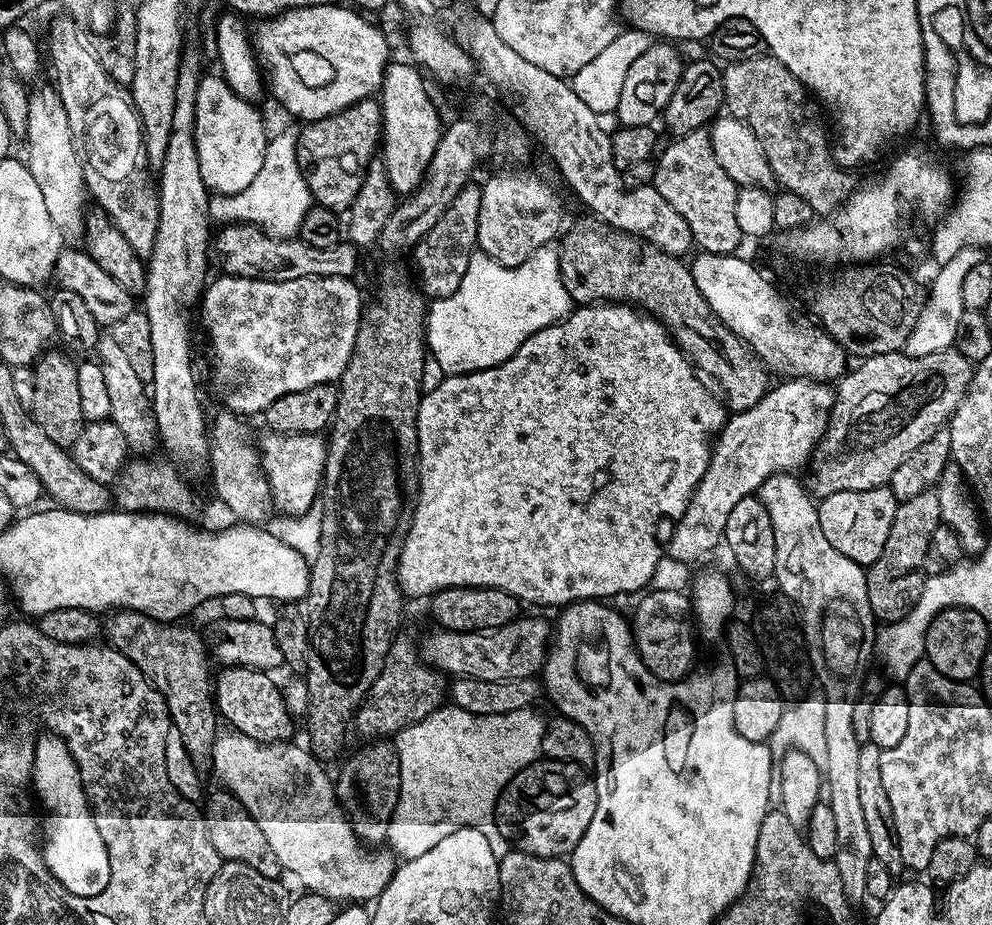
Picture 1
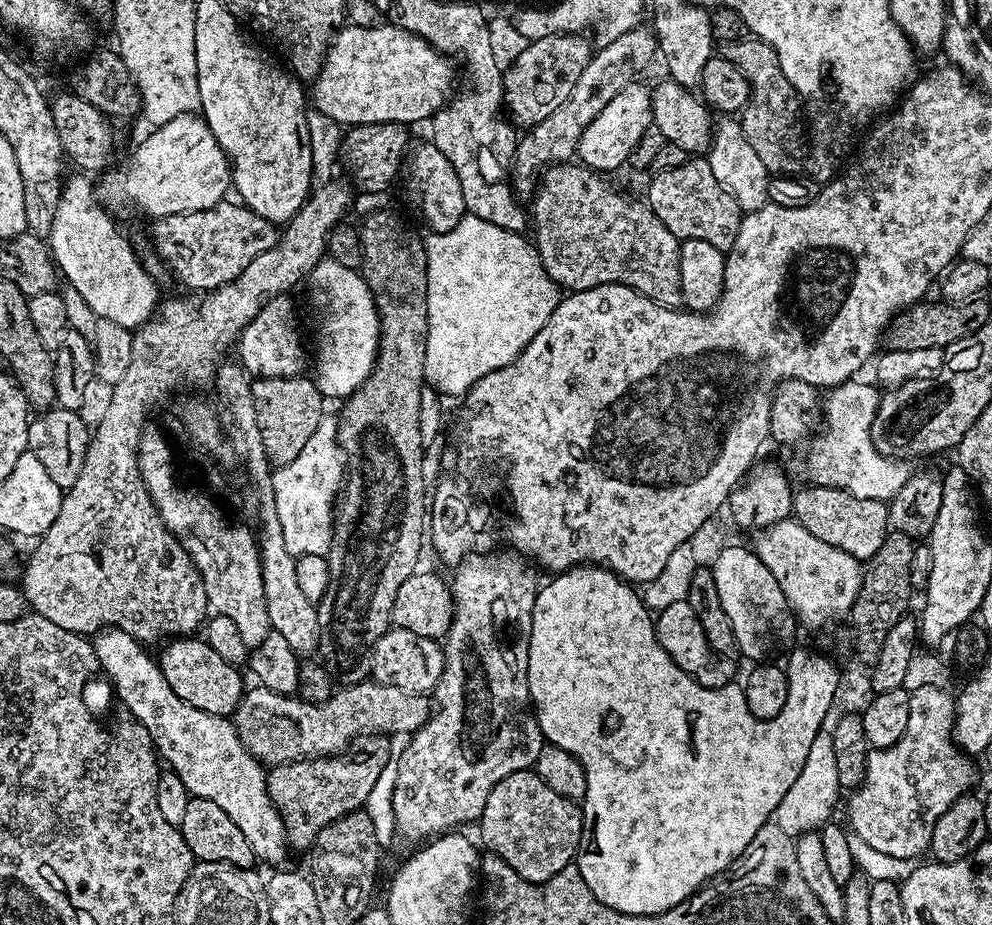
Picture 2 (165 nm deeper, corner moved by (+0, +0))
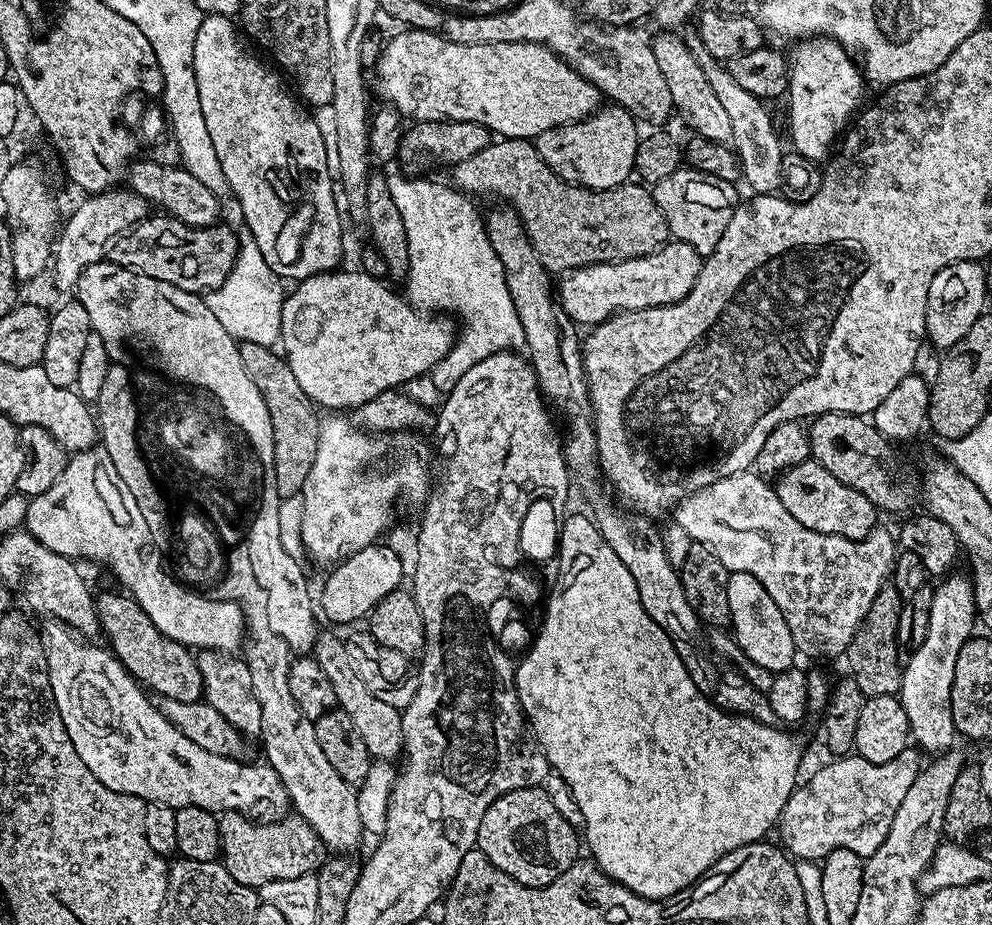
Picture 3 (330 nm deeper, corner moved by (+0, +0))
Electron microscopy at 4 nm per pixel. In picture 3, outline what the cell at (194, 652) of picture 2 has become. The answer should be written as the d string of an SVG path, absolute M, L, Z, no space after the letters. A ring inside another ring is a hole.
M116 592L96 596L100 627L103 635L108 635L106 644L112 655L133 676L136 683L147 689L149 693L157 697L174 698L174 702L200 700L204 695L204 687L195 655L186 645L174 642L166 638L166 634L158 631L154 622L150 622L148 615L143 612L131 595Z

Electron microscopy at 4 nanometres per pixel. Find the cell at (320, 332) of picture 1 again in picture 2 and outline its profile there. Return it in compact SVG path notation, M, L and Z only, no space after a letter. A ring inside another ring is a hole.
M285 294L264 301L260 312L240 334L238 360L249 377L299 376L305 371L304 340L300 337L300 324L296 321L296 308L291 298Z

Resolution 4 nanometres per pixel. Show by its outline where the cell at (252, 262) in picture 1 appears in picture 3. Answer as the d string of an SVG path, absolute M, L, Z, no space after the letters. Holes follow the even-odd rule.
M167 214L149 215L139 224L133 225L111 243L107 259L123 268L134 268L137 272L162 282L170 282L187 292L207 294L222 286L235 264L240 241L231 228L195 228L173 220Z

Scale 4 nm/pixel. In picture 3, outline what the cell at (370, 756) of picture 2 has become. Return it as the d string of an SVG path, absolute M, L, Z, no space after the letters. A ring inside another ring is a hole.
M234 812L227 818L220 820L224 834L220 837L222 845L222 863L230 872L230 877L242 886L258 890L270 882L302 878L313 875L326 859L324 843L317 838L316 831L300 818L285 818L275 822L253 823L245 813Z

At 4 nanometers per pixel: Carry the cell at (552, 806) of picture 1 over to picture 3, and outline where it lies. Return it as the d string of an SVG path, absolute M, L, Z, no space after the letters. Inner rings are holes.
M537 786L510 790L494 801L486 814L482 814L482 826L478 826L476 847L482 854L486 854L486 858L490 858L490 862L494 862L494 866L498 866L498 870L510 874L510 878L531 888L541 888L554 882L554 878L558 878L578 859L582 852L582 840L577 829L572 828L570 822L562 818L562 814L558 814L554 802L550 802L543 787Z

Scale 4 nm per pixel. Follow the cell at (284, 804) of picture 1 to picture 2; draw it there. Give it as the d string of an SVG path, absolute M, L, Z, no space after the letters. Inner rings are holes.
M118 628L101 630L94 636L96 663L110 681L115 697L132 711L152 740L159 759L182 778L189 797L215 802L230 814L261 861L276 864L286 851L285 823L270 795L270 780L264 777L265 765L240 741L231 719L206 714L190 702L182 702L162 674L159 663L147 656L145 645Z

